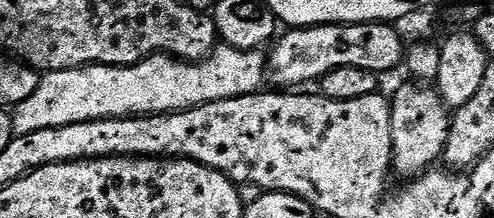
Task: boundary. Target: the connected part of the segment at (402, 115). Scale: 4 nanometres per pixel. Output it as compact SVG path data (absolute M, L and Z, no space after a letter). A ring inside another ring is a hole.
M406 81L395 91L395 96L390 96L391 104L391 136L393 137L393 153L391 161L396 176L400 175L403 181L418 179L424 171L434 168L439 158L444 158L447 142L449 141L449 129L451 128L451 115L449 107L443 104L444 96L434 86L420 85L414 81Z

